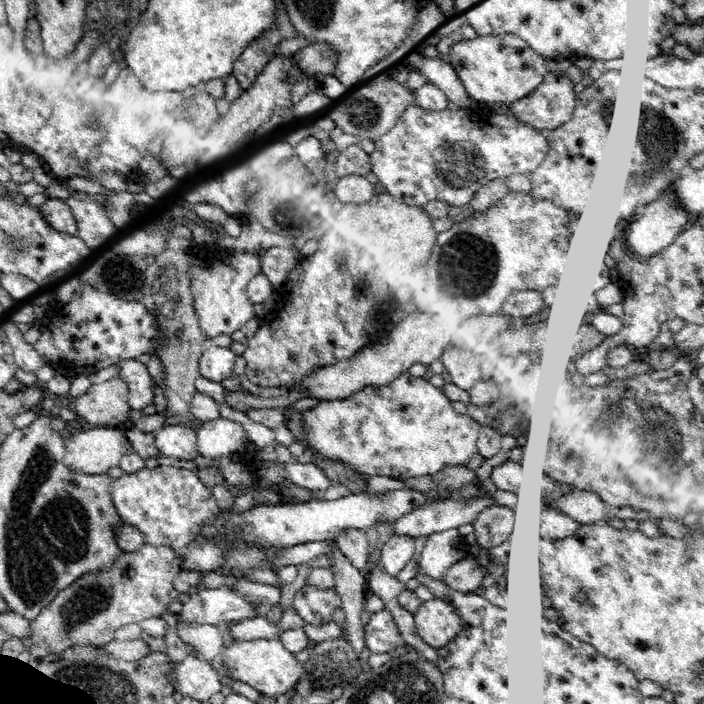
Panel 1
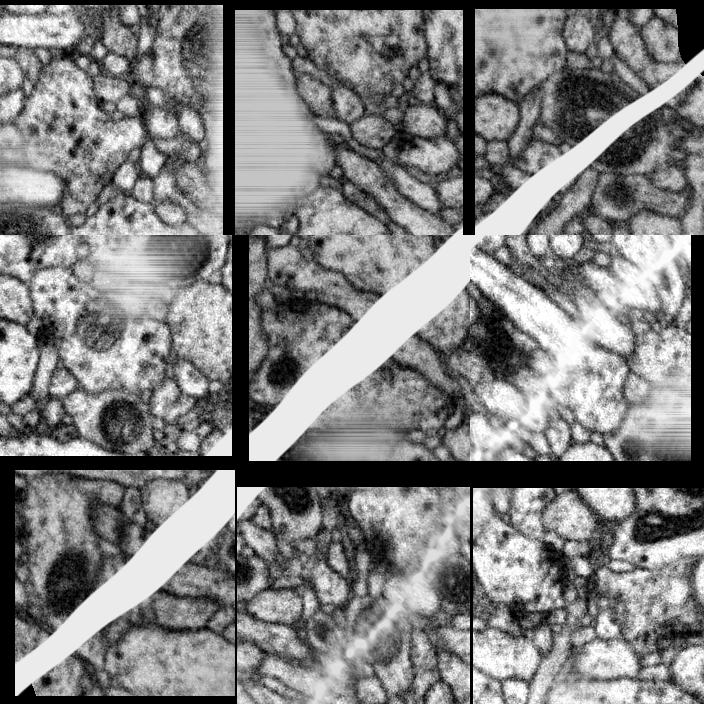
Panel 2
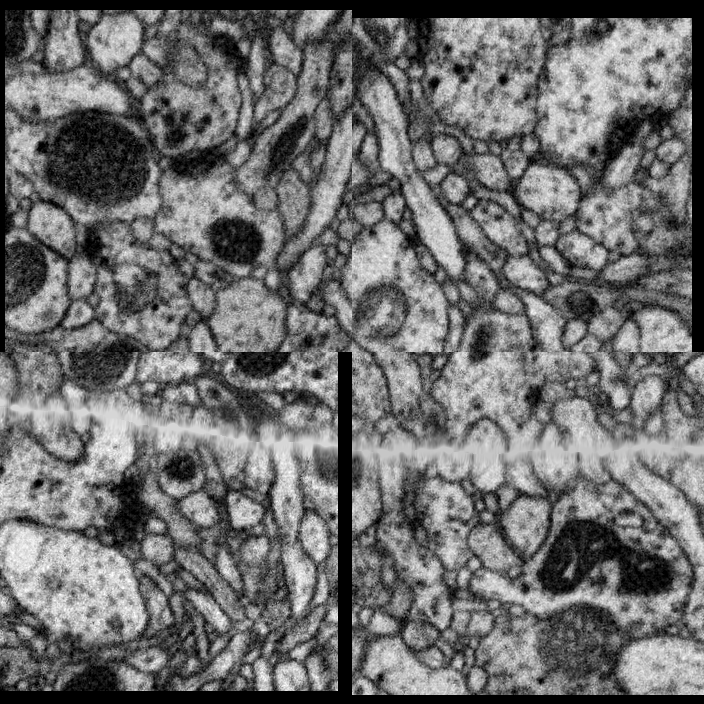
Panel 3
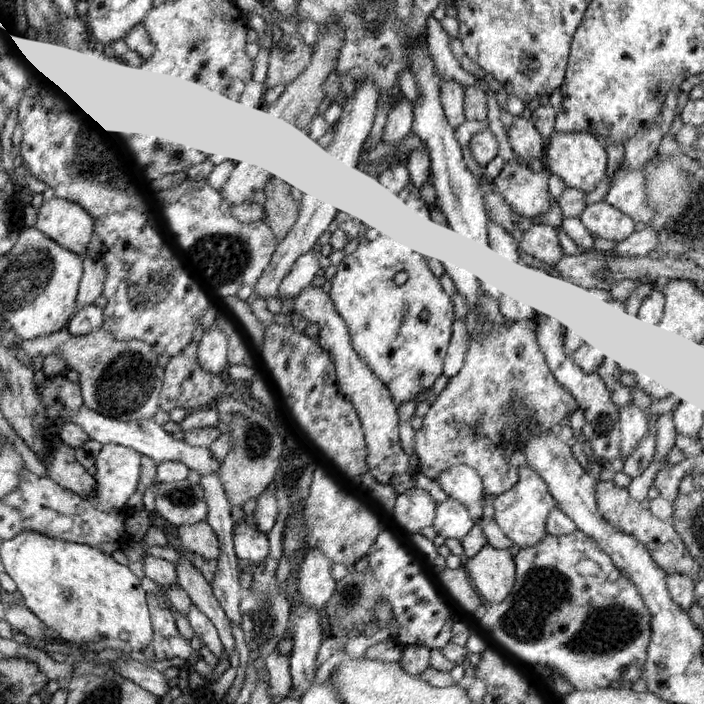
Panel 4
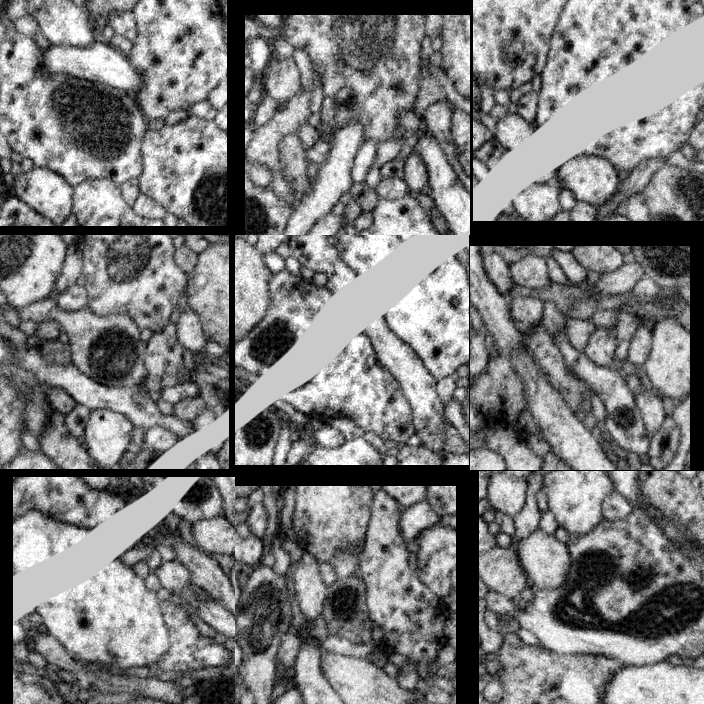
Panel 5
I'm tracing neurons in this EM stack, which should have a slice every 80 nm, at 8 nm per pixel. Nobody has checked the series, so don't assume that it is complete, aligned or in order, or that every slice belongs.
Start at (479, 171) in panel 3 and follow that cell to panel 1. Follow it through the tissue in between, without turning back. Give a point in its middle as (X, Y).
(467, 576)

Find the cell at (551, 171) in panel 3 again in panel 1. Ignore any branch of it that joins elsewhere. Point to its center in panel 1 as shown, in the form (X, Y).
(437, 622)

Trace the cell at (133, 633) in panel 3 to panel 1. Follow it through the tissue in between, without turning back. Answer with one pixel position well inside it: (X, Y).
(194, 29)

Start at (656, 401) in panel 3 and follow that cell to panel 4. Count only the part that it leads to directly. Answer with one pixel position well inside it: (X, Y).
(635, 426)

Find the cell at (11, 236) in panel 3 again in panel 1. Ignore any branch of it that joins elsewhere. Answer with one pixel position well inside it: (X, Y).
(501, 70)

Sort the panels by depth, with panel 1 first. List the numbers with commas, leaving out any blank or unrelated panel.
1, 2, 5, 4, 3

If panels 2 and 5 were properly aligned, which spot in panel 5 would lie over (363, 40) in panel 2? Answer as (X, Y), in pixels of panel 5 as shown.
(491, 37)

